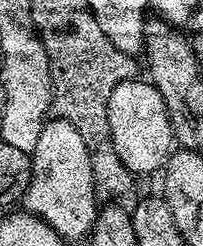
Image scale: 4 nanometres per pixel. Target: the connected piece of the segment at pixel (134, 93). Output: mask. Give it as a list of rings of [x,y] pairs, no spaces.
[[[144,78],[128,79],[111,89],[111,97],[107,101],[107,125],[109,139],[113,142],[115,153],[119,153],[119,161],[123,161],[134,177],[149,175],[152,171],[160,172],[175,150],[167,105],[156,85]]]

